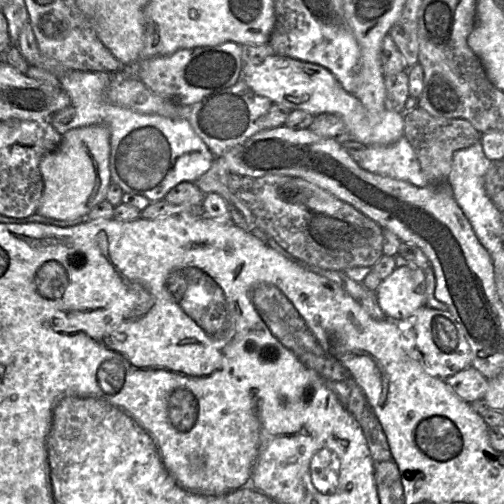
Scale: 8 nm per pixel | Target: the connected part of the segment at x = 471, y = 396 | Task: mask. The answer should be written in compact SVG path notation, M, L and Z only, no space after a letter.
M473 366L457 372L444 381L456 395L468 403L483 399L488 388L488 379Z

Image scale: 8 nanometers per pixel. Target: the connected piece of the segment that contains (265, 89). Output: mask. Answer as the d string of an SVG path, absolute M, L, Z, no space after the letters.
M273 54L260 64L242 66L242 80L253 92L269 98L272 103L304 110L311 115L324 112L339 115L347 131L365 146L391 144L404 132L402 112L385 109L380 114L368 113L361 101L347 92L330 70L319 64Z

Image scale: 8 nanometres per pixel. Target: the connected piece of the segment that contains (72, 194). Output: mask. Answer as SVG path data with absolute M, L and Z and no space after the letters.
M92 125L66 132L60 146L40 162L44 190L36 213L55 220L85 218L94 206L106 199L111 183L109 157L110 131L107 126Z

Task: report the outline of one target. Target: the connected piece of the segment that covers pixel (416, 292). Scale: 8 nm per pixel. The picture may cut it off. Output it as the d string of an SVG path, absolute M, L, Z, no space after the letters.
M399 263L378 278L375 291L388 319L400 321L426 305L425 272L415 265Z

